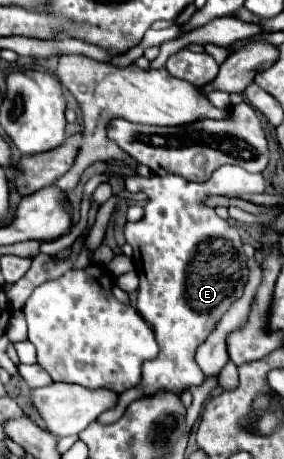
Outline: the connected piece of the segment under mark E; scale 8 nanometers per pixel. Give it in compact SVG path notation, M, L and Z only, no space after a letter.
M221 165L213 173L213 177L205 183L191 183L191 181L181 179L179 175L165 175L165 177L151 175L149 179L127 177L126 189L147 193L147 199L157 205L157 217L163 217L163 225L157 225L157 229L145 229L145 215L143 219L133 221L133 223L129 221L125 225L125 239L133 247L135 269L141 277L137 311L153 327L155 339L159 343L159 355L143 363L141 383L143 383L145 395L153 395L159 389L179 393L181 389L187 389L191 385L201 385L201 381L205 379L205 375L201 375L195 363L195 351L211 335L213 327L217 327L219 319L225 315L231 303L243 295L243 287L249 279L249 265L243 253L243 241L241 241L239 231L233 225L225 223L221 217L217 217L213 207L205 205L205 199L245 193L260 194L265 190L265 179L261 173L251 175L237 165Z

